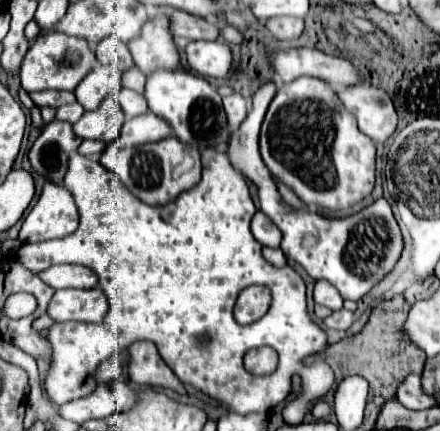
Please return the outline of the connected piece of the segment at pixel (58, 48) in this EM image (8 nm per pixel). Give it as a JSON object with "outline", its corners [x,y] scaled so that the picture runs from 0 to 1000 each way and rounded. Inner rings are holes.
{"outline":[[[114,72],[105,81],[91,81],[73,100],[73,109],[64,114],[50,142],[50,155],[45,155],[50,206],[64,216],[105,211],[105,206],[168,211],[173,197],[195,179],[195,169],[205,169],[209,155],[214,155],[214,128],[191,90],[141,81],[132,72]]]}

